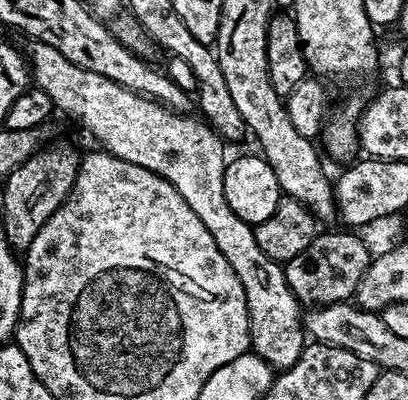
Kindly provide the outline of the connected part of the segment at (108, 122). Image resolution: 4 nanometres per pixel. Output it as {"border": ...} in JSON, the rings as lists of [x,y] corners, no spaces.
{"border":[[[33,42],[32,55],[30,51],[30,75],[35,86],[50,97],[53,108],[57,112],[65,111],[72,119],[77,119],[94,138],[99,146],[108,154],[130,161],[134,165],[142,165],[142,169],[150,169],[154,174],[161,175],[178,193],[182,193],[182,201],[198,213],[198,221],[210,229],[210,237],[214,237],[214,245],[230,261],[230,269],[242,281],[242,293],[246,293],[246,309],[248,310],[248,337],[251,350],[259,359],[266,360],[273,369],[287,369],[293,367],[302,357],[306,346],[306,332],[302,318],[302,304],[294,297],[290,285],[284,276],[284,268],[281,264],[274,262],[266,253],[262,253],[261,247],[256,240],[256,232],[253,224],[242,221],[234,209],[226,201],[226,189],[224,188],[224,159],[225,140],[201,118],[195,114],[183,111],[172,111],[162,103],[155,103],[153,99],[147,99],[144,95],[134,93],[114,81],[110,77],[102,77],[102,73],[90,73],[74,61],[66,61],[54,45]]]}

